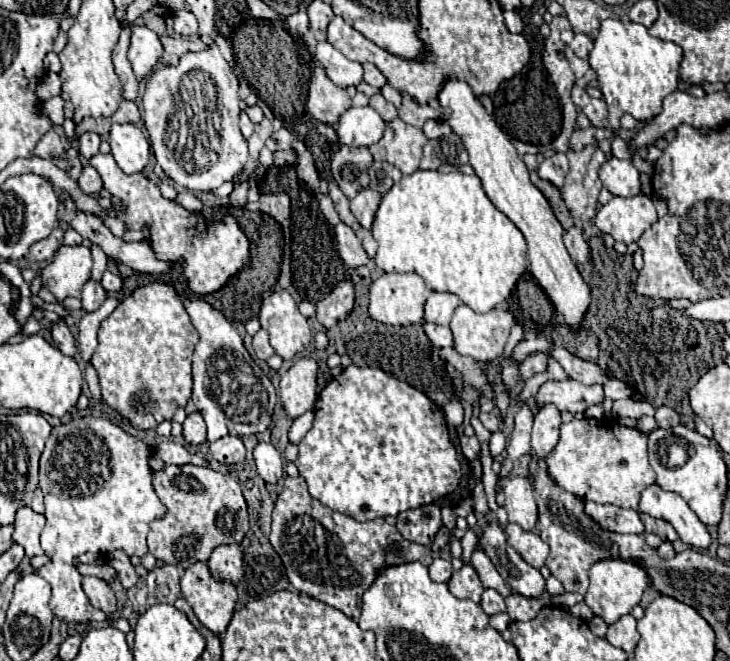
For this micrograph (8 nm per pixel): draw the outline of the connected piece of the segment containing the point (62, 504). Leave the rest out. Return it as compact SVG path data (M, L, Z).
M76 418L68 424L60 424L52 428L52 434L46 442L46 448L40 456L40 488L44 492L44 504L46 504L46 526L42 532L42 548L50 556L50 564L42 566L38 574L46 578L52 586L52 600L50 606L54 614L68 624L86 622L92 620L104 621L107 616L101 610L94 610L80 586L82 576L76 570L76 556L84 552L100 552L108 554L116 548L124 550L126 554L144 556L148 552L146 536L148 536L148 522L162 518L166 508L158 500L152 482L150 482L150 458L152 450L148 444L140 442L138 438L126 434L122 428L112 424L104 418Z

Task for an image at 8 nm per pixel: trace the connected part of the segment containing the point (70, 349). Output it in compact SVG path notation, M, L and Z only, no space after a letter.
M62 318L52 322L52 340L66 356L76 354L76 340L74 340L72 332L68 330L68 326L66 326L66 322Z

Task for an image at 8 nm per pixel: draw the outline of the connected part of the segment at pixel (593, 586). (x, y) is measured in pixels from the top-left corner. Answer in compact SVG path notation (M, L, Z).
M606 558L598 560L590 568L590 588L586 592L584 602L592 608L596 616L602 616L606 624L614 624L624 614L630 614L632 608L640 602L642 592L648 588L648 572L638 562L628 562L622 558Z

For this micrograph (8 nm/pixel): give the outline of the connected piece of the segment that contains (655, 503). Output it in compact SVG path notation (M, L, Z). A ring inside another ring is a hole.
M658 484L646 488L640 496L640 512L666 520L674 526L680 540L692 548L706 550L712 544L708 528L700 522L700 518L688 508L688 504L674 492L662 492Z

